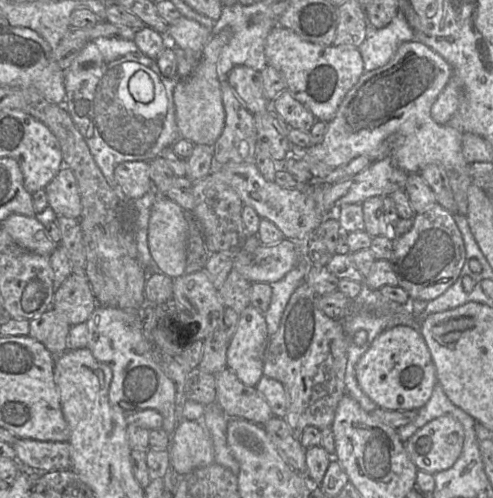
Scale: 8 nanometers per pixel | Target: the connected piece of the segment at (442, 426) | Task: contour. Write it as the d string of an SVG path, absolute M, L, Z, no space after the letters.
M441 416L418 429L404 448L419 471L435 474L451 468L459 458L464 430L451 416Z

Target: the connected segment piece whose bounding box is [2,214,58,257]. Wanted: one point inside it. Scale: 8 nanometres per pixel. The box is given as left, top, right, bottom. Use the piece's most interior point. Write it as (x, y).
(27, 231)

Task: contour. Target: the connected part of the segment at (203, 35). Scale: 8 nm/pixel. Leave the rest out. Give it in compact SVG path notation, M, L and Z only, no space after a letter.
M181 16L169 24L164 35L165 46L200 51L211 36L211 31L200 22Z

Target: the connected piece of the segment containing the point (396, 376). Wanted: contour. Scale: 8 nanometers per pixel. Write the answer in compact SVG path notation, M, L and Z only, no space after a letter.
M398 324L380 333L361 356L355 367L360 388L380 409L419 410L430 400L437 384L436 368L420 330L413 324Z

